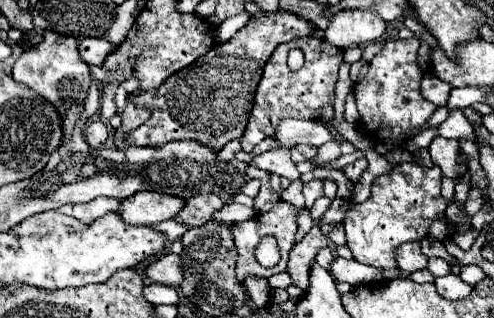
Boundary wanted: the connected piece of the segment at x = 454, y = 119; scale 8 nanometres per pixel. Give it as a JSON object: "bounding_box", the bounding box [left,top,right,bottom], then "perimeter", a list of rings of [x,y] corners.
{"bounding_box":[437,108,473,140],"perimeter":[[[451,108],[451,114],[447,116],[447,120],[437,128],[439,136],[445,136],[445,138],[467,138],[467,140],[473,140],[471,138],[471,130],[473,126],[469,124],[469,120],[465,118],[463,110],[457,110],[457,108]]]}

